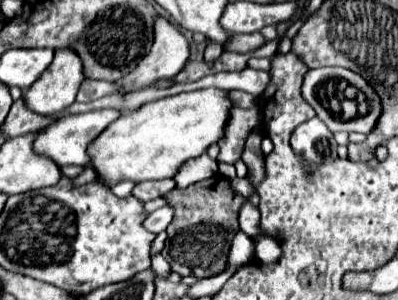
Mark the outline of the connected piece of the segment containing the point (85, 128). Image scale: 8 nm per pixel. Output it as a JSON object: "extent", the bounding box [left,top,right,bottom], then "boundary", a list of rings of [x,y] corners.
{"extent":[33,109,119,167],"boundary":[[[99,109],[99,111],[87,111],[87,113],[75,113],[75,115],[59,117],[55,123],[37,131],[35,141],[33,141],[33,151],[37,155],[43,155],[43,157],[51,159],[59,167],[63,167],[63,165],[81,165],[81,167],[85,167],[89,163],[89,157],[87,157],[89,143],[109,123],[113,123],[117,117],[119,117],[119,111],[115,111],[115,109]]]}

